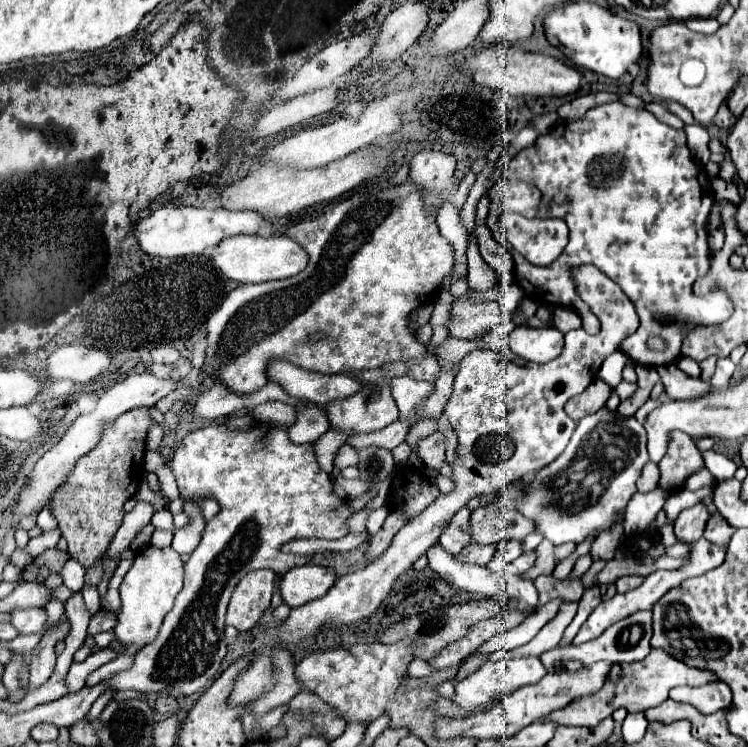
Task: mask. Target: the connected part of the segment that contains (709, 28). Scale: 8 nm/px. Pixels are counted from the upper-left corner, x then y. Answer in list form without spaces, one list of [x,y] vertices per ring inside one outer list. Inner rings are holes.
[[[689,19],[685,23],[691,31],[697,31],[697,33],[715,33],[719,29],[719,23],[717,19]]]

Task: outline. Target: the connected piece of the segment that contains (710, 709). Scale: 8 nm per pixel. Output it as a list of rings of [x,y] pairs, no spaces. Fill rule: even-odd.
[[[721,679],[709,681],[699,687],[675,687],[669,691],[669,697],[679,703],[691,703],[701,713],[715,713],[731,703],[731,689]]]

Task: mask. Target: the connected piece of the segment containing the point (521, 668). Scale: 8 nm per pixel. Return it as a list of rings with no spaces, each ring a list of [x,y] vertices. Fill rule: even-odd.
[[[521,657],[521,659],[501,659],[497,663],[483,663],[475,673],[467,675],[463,681],[455,683],[455,695],[453,695],[453,703],[467,711],[473,713],[481,707],[487,707],[495,695],[505,695],[511,693],[523,685],[535,683],[539,681],[543,675],[547,673],[547,669],[543,667],[543,663],[539,661],[539,657]]]

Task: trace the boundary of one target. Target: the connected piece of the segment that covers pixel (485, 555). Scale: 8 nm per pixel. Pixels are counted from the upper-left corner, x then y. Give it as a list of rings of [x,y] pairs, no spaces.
[[[467,545],[455,559],[463,563],[475,563],[475,565],[487,565],[491,557],[495,555],[495,545]]]

